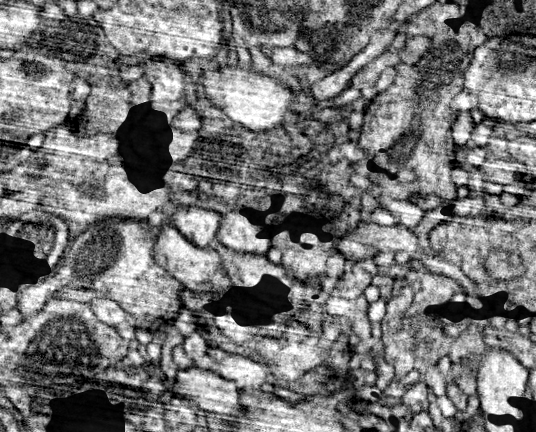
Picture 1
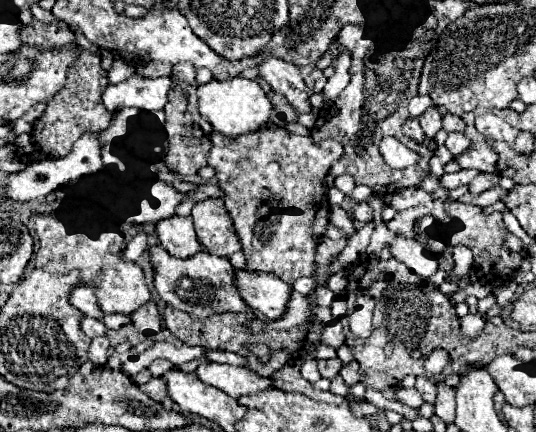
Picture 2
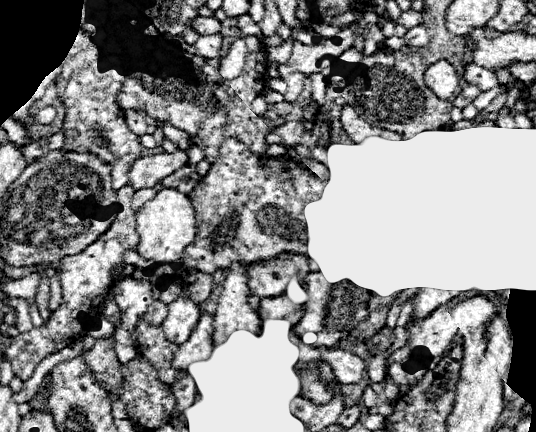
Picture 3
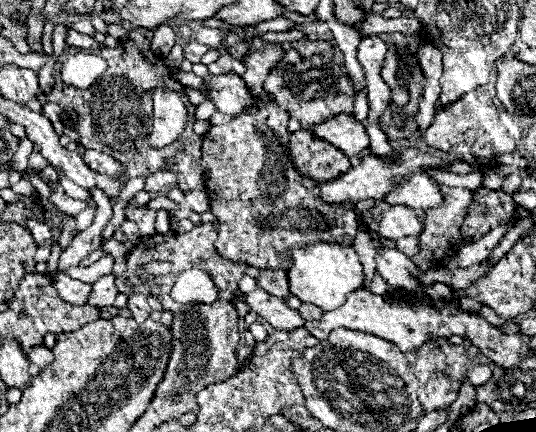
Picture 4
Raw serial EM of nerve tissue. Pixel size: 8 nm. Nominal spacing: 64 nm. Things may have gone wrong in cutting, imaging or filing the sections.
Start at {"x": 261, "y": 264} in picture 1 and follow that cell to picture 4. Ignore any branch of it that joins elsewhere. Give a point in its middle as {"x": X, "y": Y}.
{"x": 228, "y": 93}

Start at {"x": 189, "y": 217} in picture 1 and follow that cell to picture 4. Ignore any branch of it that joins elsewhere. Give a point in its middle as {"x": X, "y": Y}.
{"x": 350, "y": 135}

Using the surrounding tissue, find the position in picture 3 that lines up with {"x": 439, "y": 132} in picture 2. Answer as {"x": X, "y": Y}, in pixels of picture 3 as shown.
{"x": 219, "y": 21}

